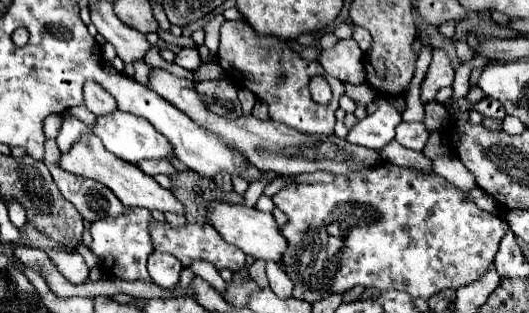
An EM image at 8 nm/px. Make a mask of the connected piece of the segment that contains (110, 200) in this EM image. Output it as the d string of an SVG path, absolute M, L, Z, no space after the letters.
M55 139L45 140L45 157L43 163L51 171L55 185L59 187L61 195L71 201L81 217L85 221L97 221L103 217L117 217L123 213L121 201L113 195L111 189L101 185L99 181L93 179L83 179L79 175L73 175L65 169L59 167L60 151Z

